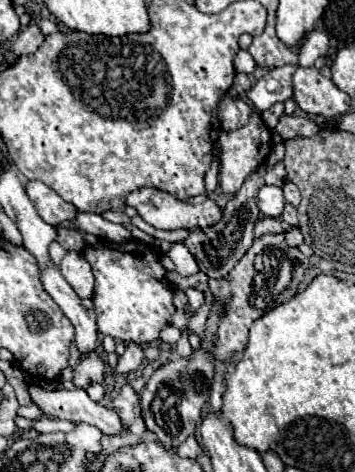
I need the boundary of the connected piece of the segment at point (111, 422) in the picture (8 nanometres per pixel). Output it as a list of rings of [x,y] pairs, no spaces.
[[[26,382],[30,398],[38,408],[52,418],[60,420],[86,420],[96,428],[102,428],[108,436],[118,436],[122,432],[122,424],[118,424],[118,416],[106,408],[106,404],[98,404],[88,398],[84,390],[46,390],[42,386],[32,386]]]

